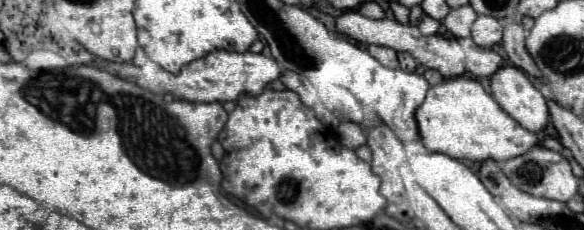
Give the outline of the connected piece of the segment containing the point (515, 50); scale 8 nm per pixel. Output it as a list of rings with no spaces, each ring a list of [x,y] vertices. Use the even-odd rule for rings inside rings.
[[[508,23],[504,27],[504,37],[502,37],[502,45],[504,45],[504,51],[506,55],[510,57],[512,65],[516,65],[518,69],[526,71],[528,75],[534,75],[534,77],[540,77],[540,69],[536,69],[536,63],[532,61],[530,53],[526,51],[524,47],[524,41],[526,41],[526,31],[522,29],[522,25],[518,23]]]

